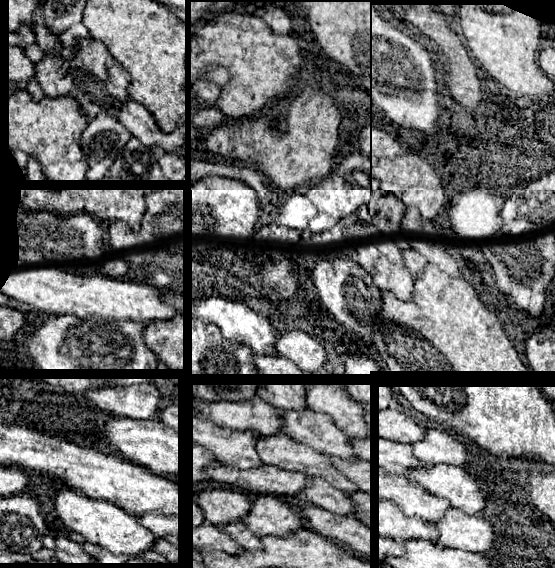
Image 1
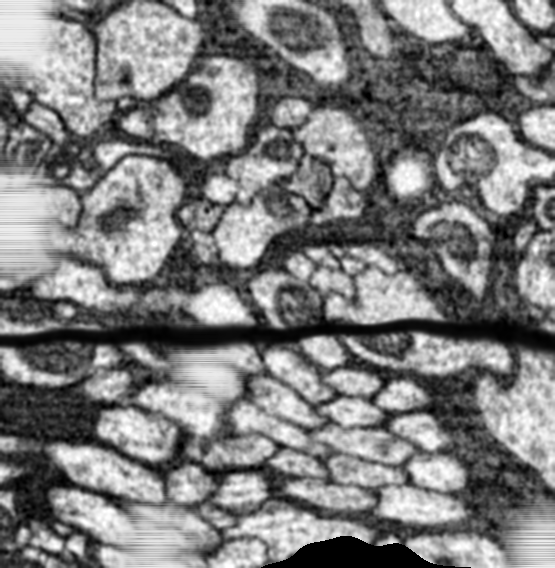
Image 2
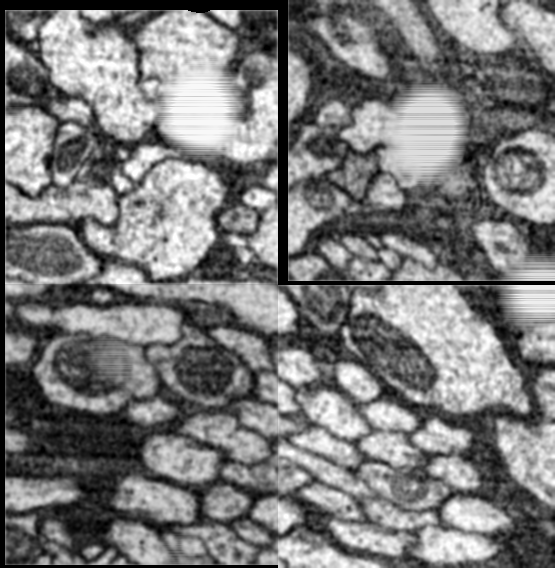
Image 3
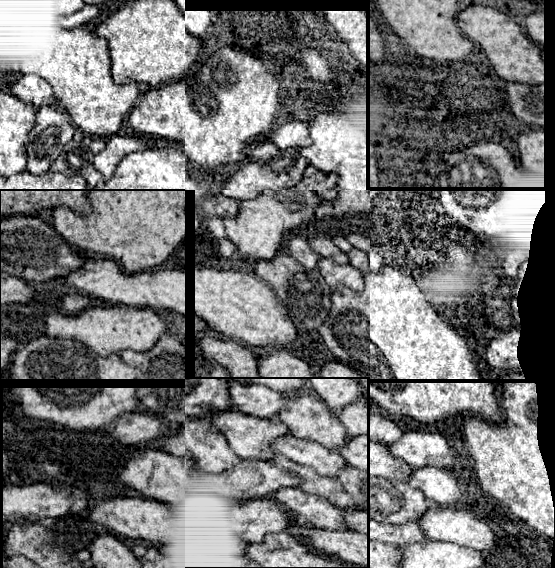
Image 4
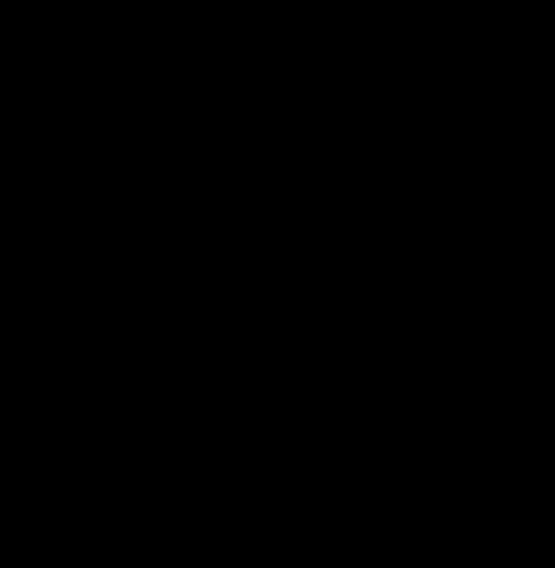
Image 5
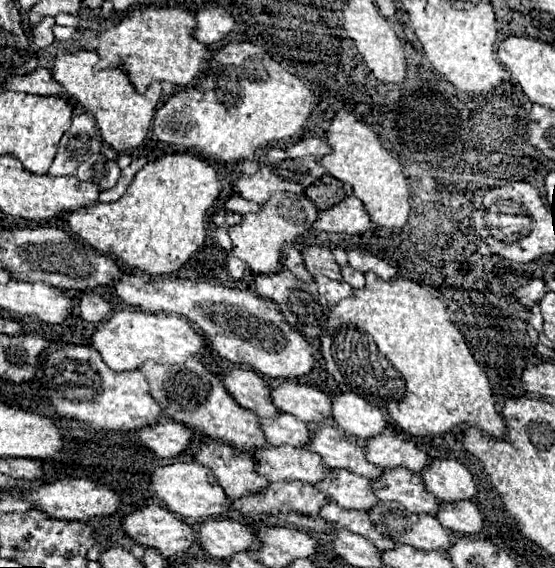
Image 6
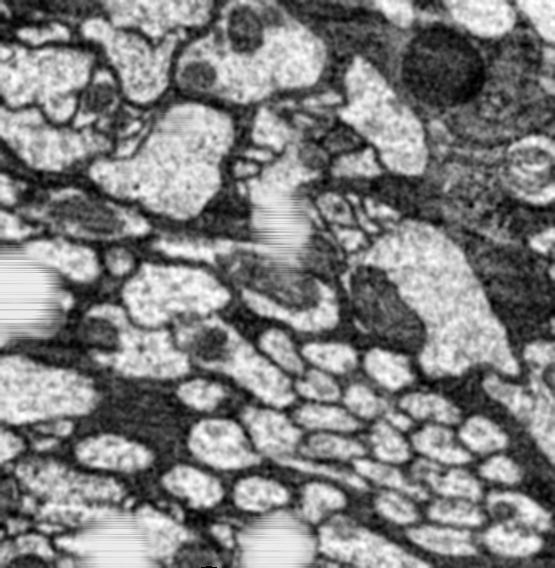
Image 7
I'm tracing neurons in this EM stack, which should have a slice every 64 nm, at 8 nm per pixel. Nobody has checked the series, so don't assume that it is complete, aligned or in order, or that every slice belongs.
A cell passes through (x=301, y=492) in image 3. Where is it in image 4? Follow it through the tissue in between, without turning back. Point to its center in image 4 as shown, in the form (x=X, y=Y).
(x=317, y=510)

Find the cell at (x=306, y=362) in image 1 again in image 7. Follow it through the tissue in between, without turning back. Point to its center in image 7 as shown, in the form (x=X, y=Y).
(x=340, y=358)

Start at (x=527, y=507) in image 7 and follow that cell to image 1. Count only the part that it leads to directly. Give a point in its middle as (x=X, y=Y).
(x=457, y=531)

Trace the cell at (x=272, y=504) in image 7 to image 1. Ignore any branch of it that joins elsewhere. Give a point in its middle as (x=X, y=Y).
(x=221, y=506)

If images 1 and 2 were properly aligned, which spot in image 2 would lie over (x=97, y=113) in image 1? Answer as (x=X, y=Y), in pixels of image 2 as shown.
(x=14, y=126)

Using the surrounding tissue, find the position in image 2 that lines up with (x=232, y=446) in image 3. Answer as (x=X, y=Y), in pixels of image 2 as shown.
(x=201, y=423)

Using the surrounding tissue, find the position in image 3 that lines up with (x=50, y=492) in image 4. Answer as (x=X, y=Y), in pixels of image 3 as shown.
(x=79, y=480)

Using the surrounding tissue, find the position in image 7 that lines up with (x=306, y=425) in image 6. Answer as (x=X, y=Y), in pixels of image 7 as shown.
(x=330, y=375)

